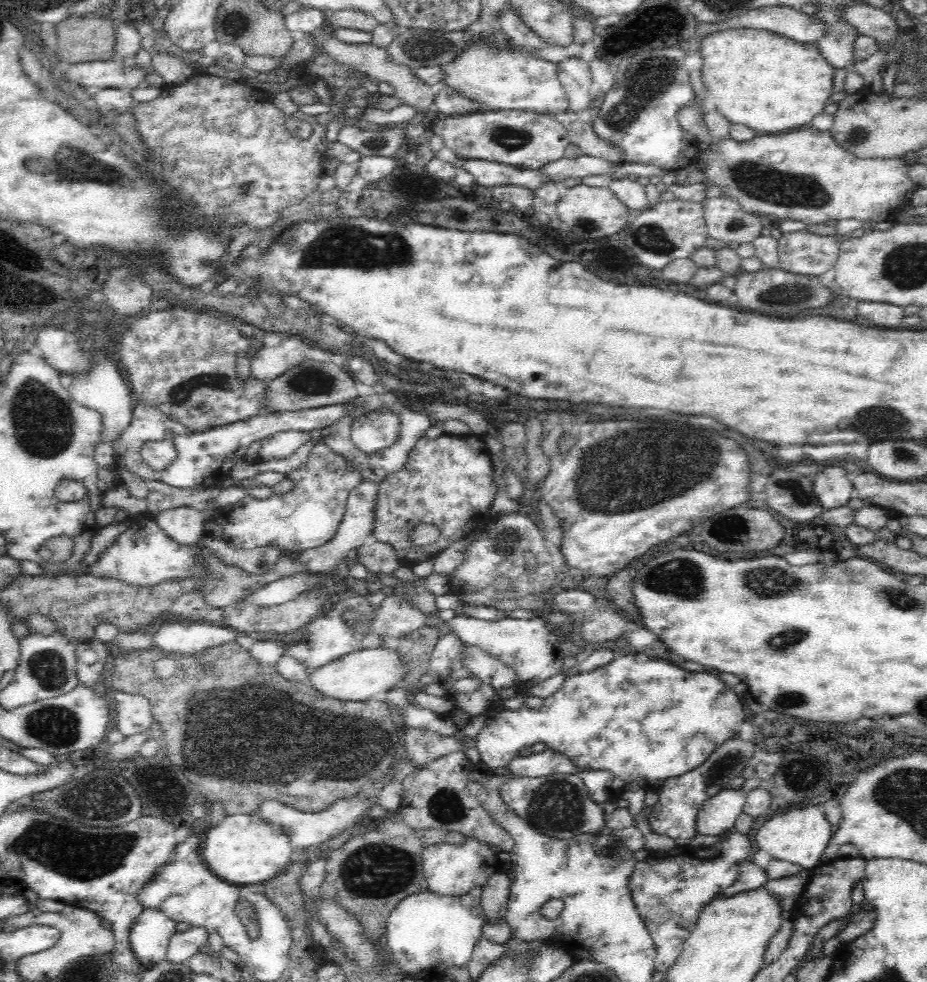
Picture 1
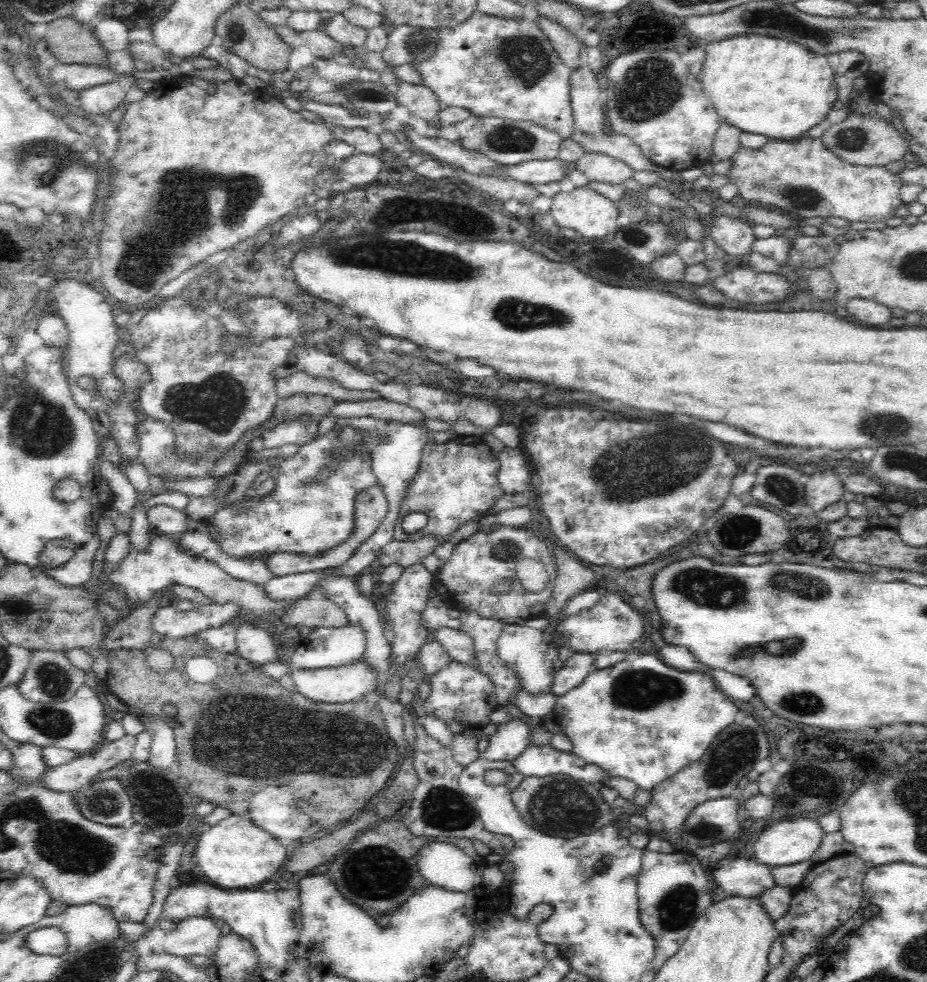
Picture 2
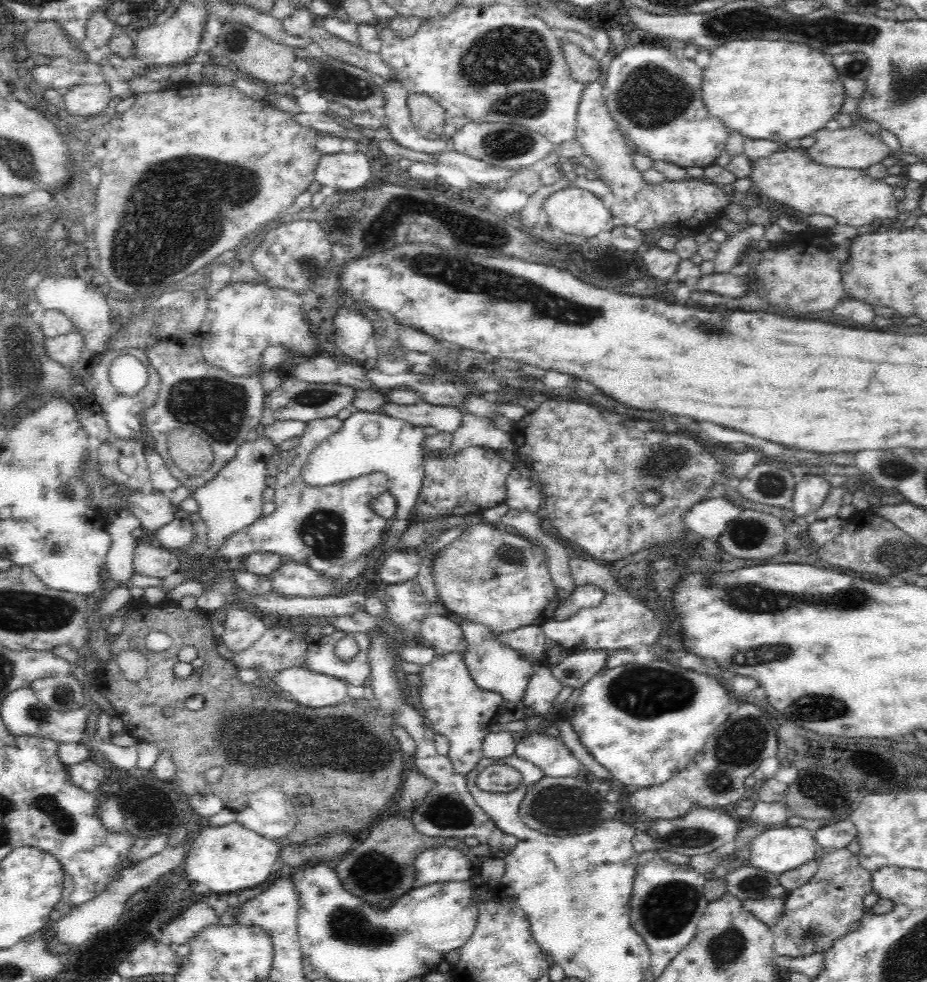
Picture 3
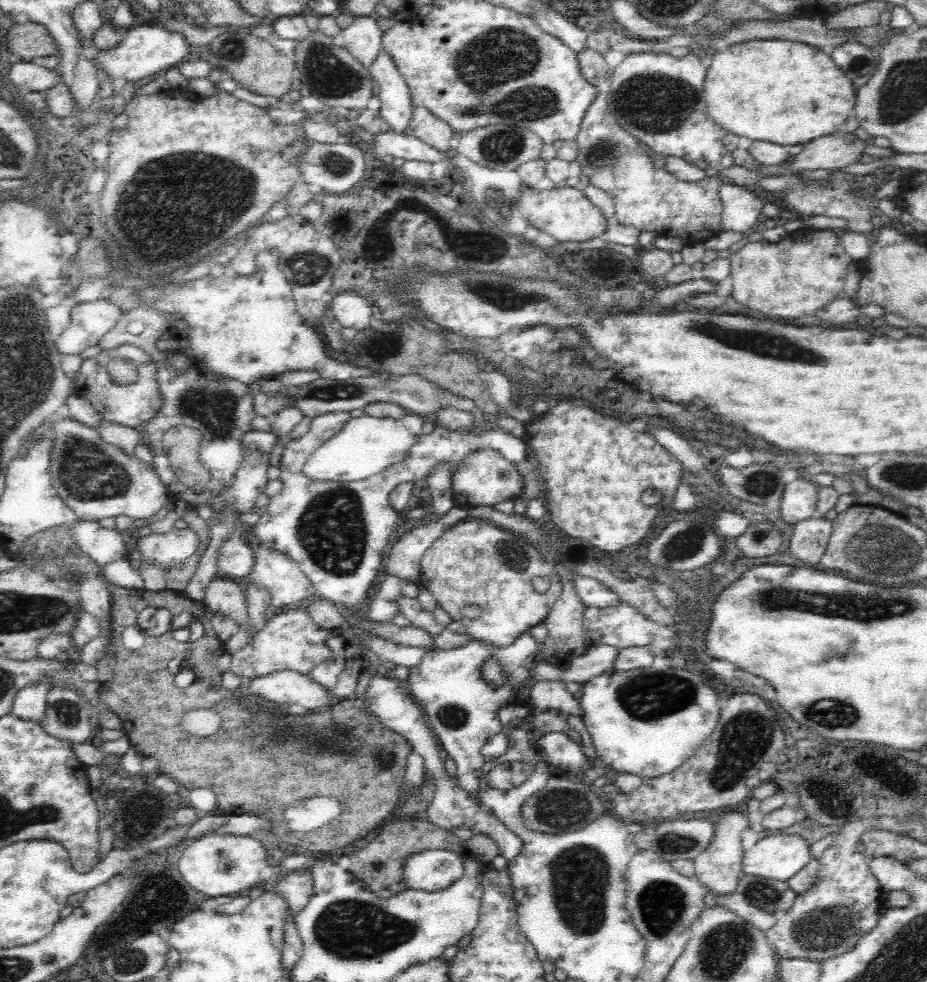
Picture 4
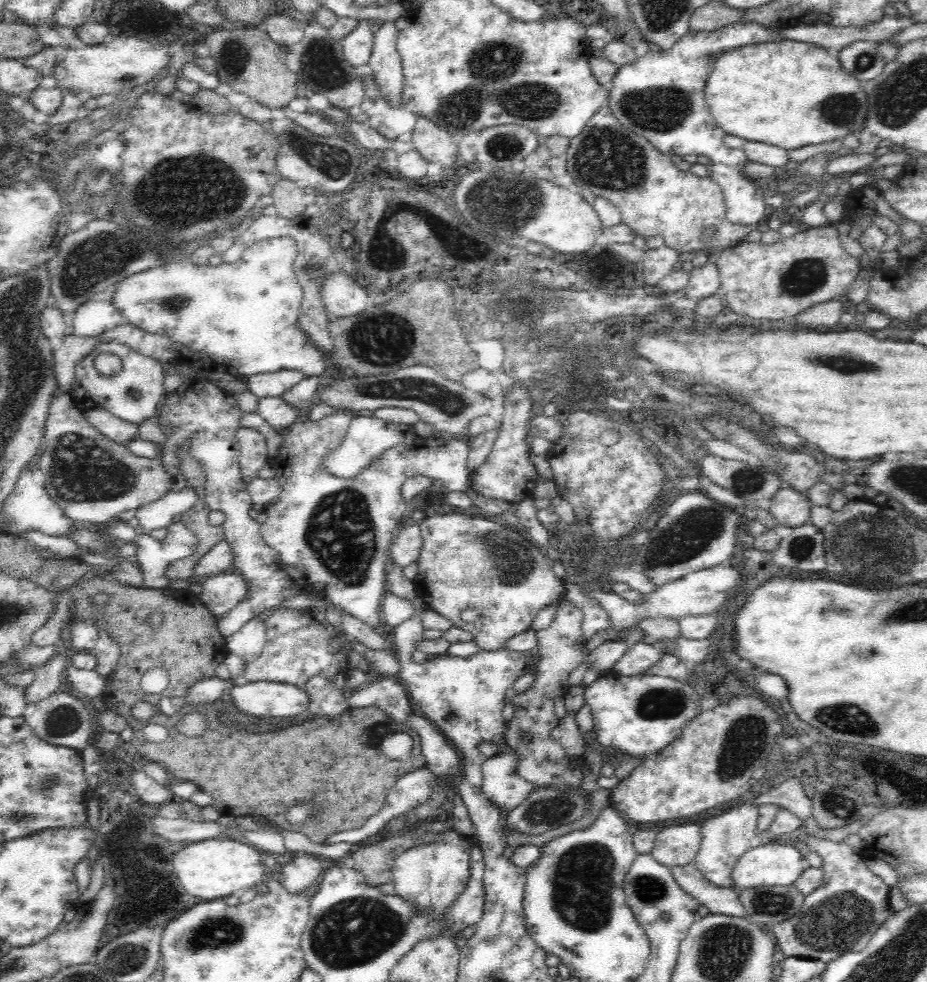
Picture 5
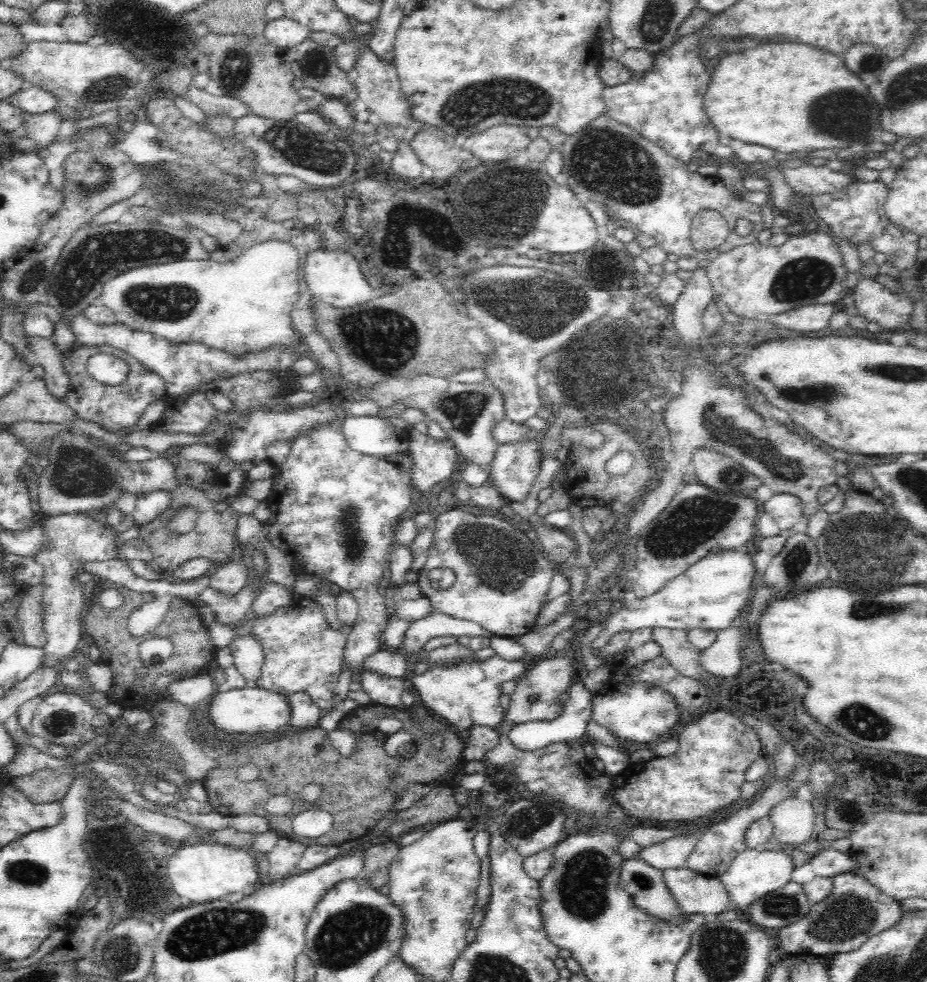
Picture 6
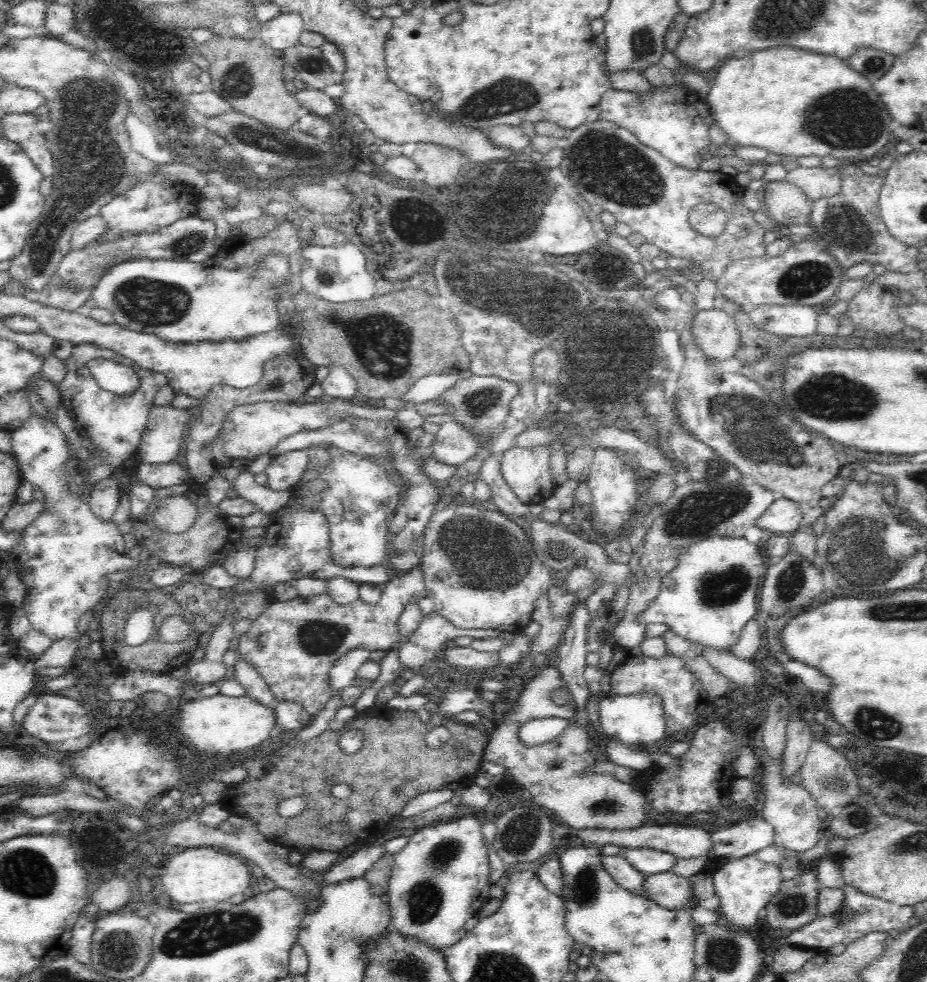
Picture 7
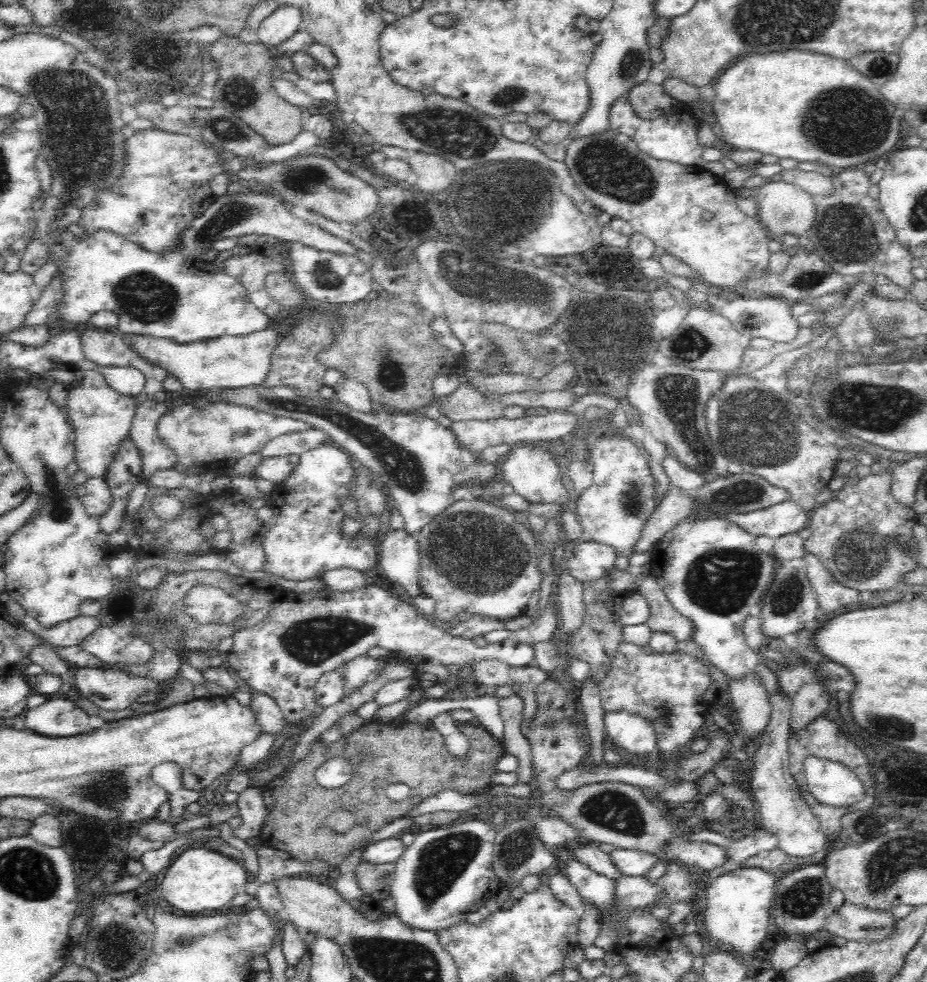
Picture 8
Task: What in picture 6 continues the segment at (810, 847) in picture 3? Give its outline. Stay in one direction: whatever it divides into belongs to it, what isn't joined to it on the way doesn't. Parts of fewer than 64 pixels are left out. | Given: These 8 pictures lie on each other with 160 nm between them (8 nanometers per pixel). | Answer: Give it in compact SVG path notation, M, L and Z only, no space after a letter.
M784 847L775 851L757 852L756 850L744 850L740 852L730 866L719 876L728 893L728 899L738 914L750 912L749 906L760 900L764 895L786 886L792 872L792 860L785 854Z

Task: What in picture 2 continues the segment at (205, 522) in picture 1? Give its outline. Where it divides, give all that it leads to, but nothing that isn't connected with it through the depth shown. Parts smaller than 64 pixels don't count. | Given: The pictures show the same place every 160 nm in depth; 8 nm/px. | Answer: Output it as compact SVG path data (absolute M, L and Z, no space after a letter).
M156 504L147 510L148 524L154 533L174 537L186 530L187 516L166 504Z

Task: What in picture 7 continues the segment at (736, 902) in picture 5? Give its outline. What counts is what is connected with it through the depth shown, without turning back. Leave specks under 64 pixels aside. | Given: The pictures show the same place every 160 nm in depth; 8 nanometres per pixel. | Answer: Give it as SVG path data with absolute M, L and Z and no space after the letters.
M672 871L645 876L640 890L650 902L674 911L684 908L692 896L690 879L684 879Z

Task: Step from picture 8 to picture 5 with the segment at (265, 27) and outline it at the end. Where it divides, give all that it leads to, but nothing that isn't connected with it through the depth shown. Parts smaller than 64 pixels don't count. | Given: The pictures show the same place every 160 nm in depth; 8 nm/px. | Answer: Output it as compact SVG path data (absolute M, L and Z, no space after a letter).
M270 15L265 20L266 33L272 41L284 49L298 44L304 36L305 23L284 15Z

